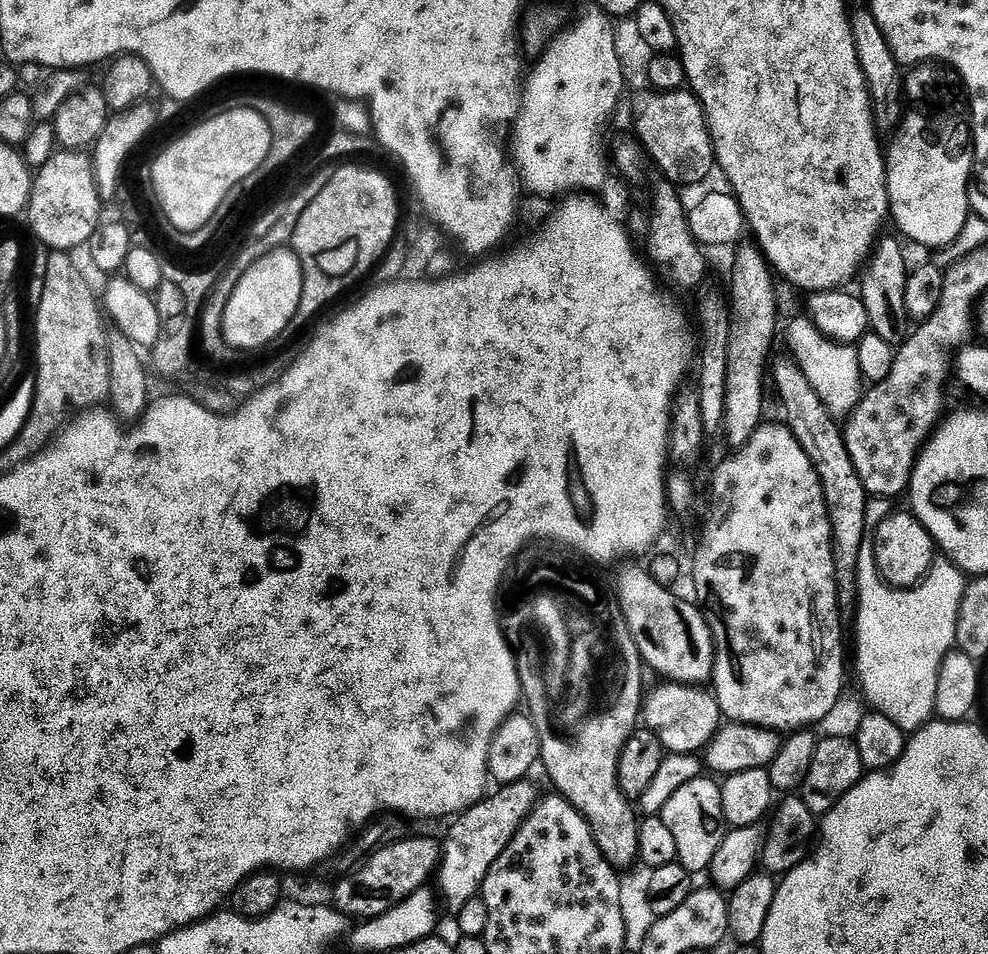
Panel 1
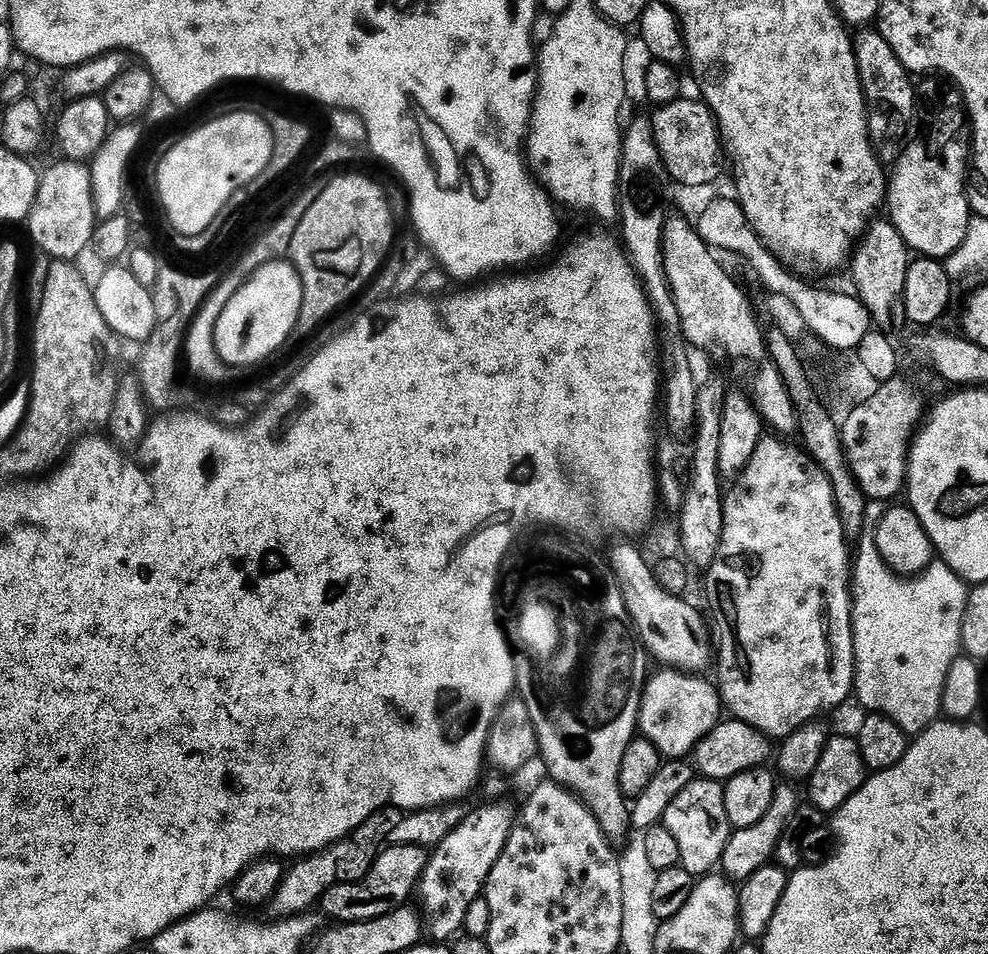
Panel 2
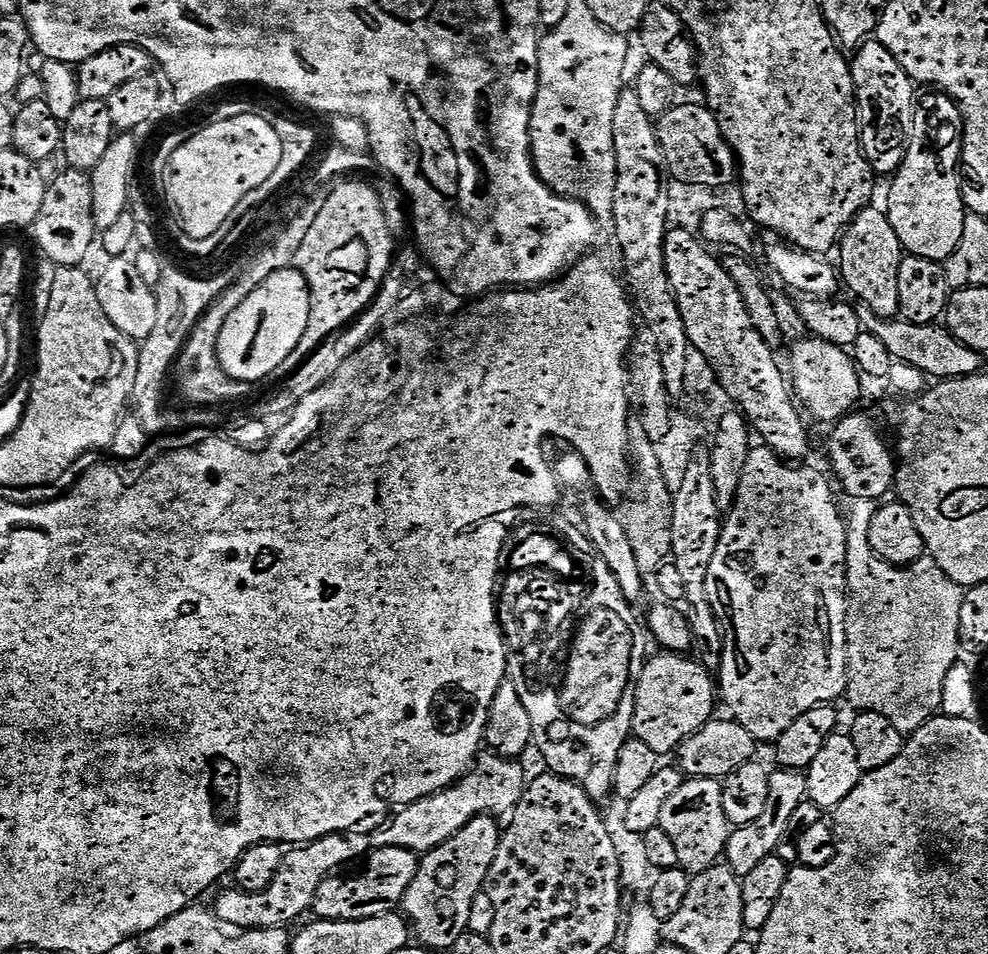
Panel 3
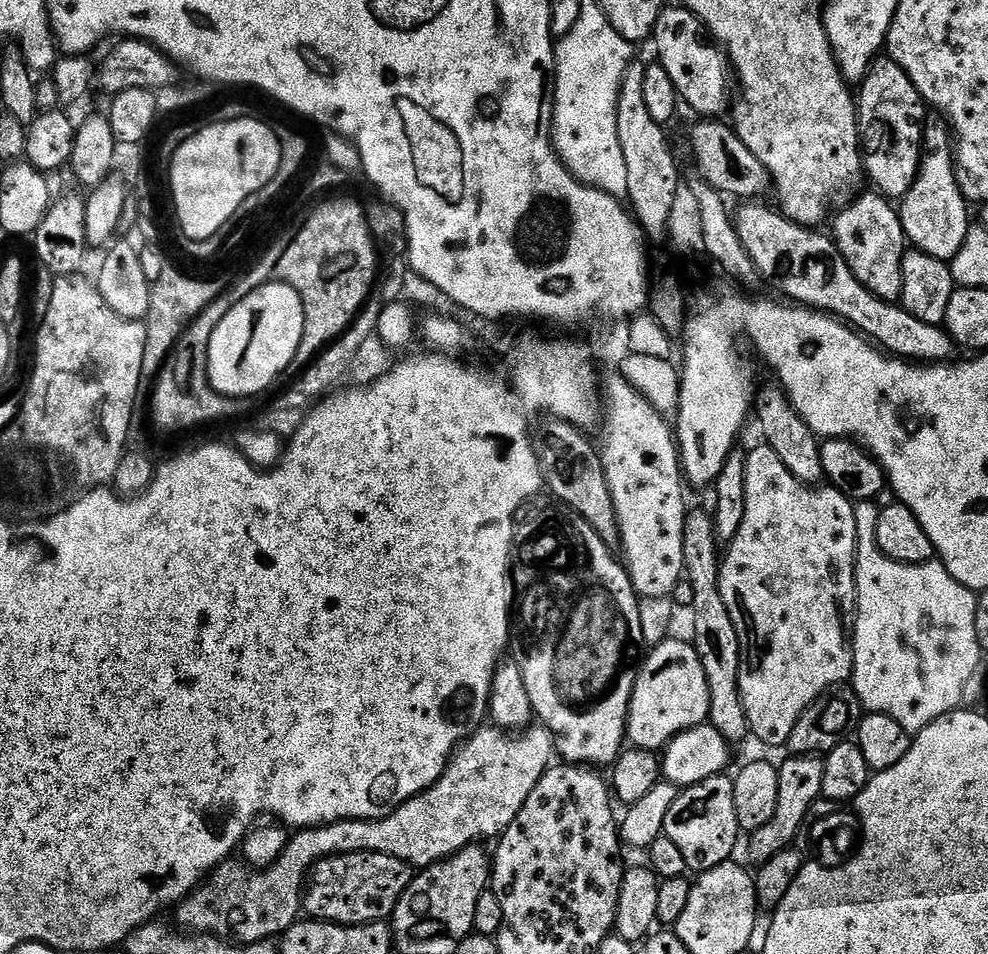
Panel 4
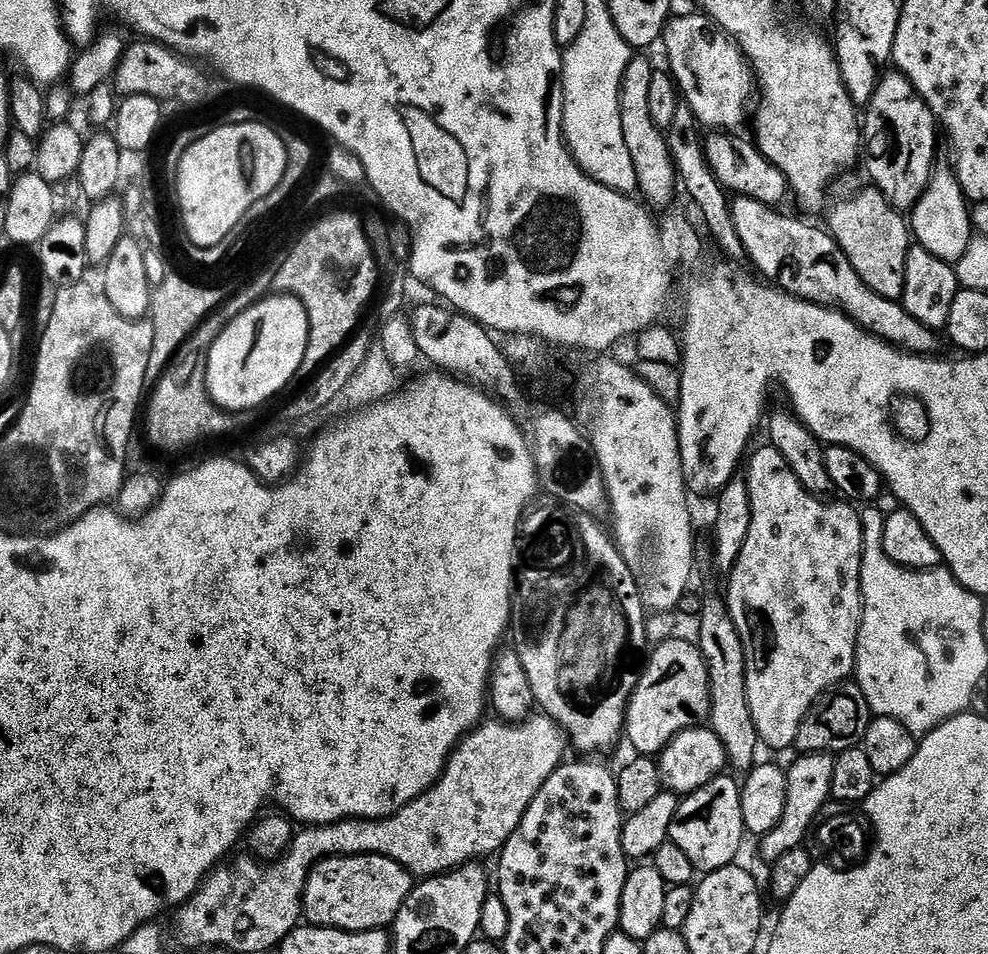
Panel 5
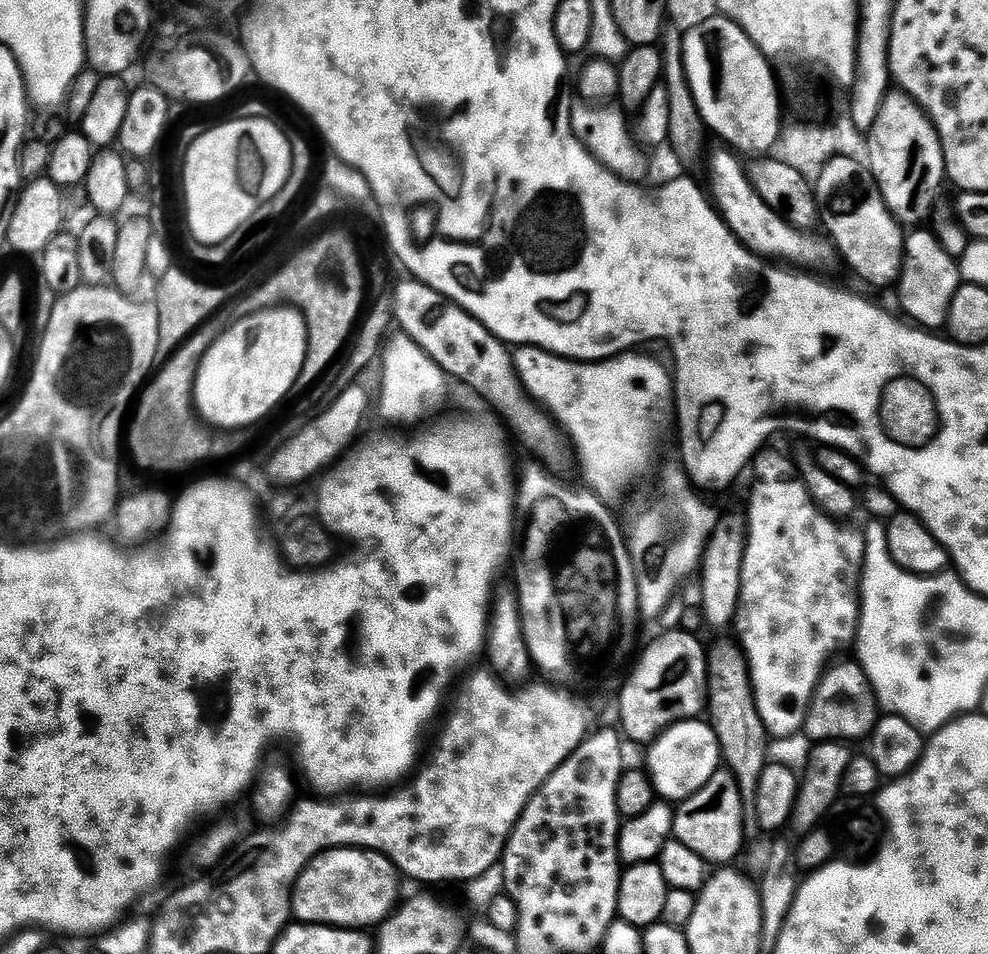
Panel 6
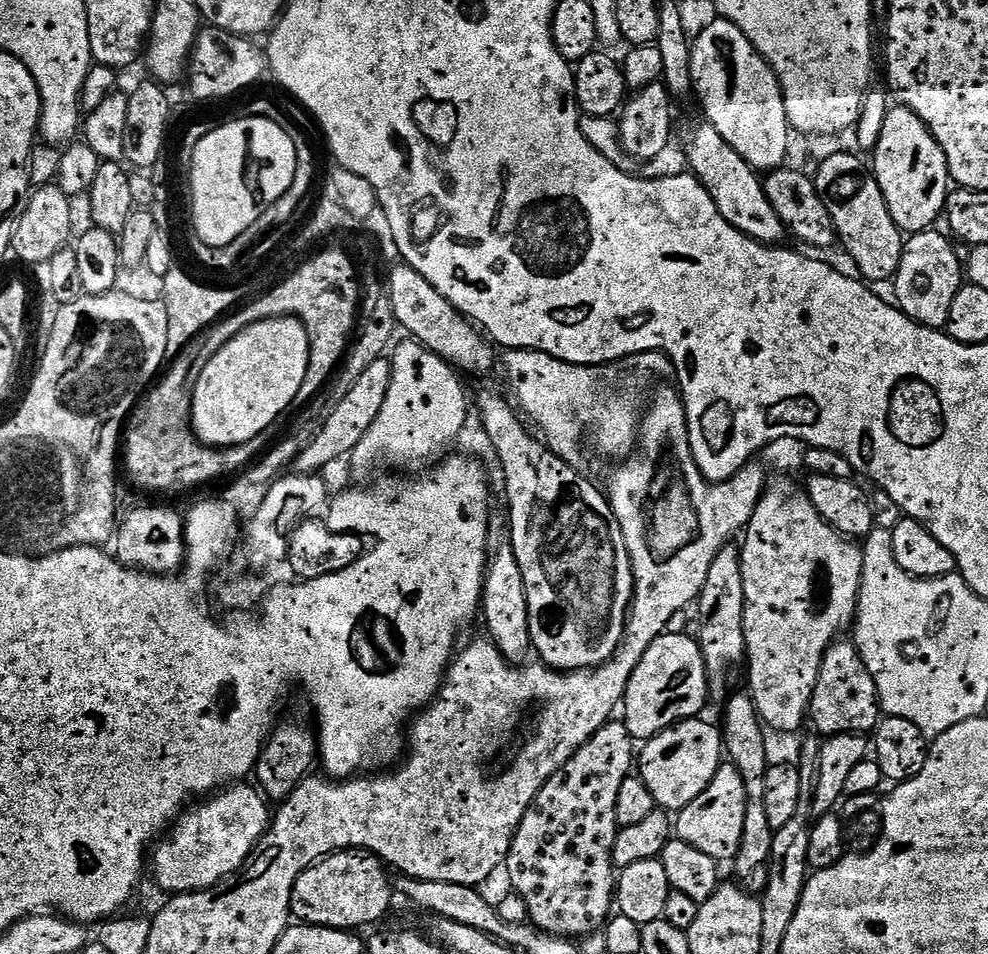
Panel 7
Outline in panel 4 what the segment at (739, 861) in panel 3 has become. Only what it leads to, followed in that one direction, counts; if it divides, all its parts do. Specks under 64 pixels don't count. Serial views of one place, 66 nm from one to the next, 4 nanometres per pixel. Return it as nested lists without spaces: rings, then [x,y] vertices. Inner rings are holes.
[[[793,755],[792,760],[779,765],[778,774],[778,810],[774,818],[762,830],[751,833],[748,844],[748,856],[753,860],[756,866],[770,862],[774,854],[785,851],[788,844],[800,832],[800,827],[804,824],[804,819],[808,820],[812,807],[816,800],[824,795],[822,790],[822,774],[824,773],[823,759],[813,758],[811,755],[797,756]]]

